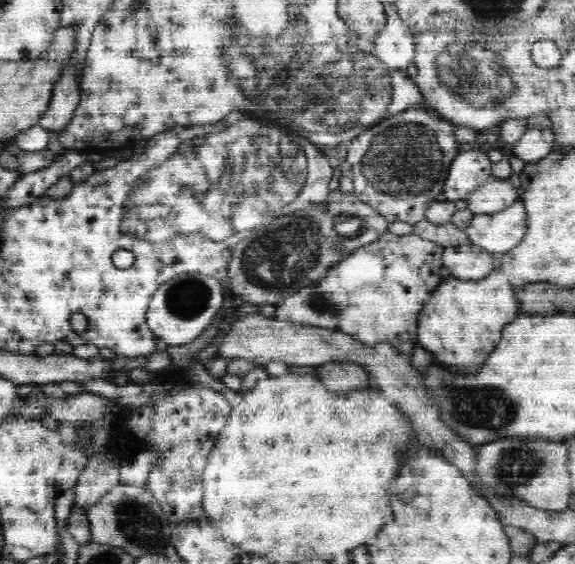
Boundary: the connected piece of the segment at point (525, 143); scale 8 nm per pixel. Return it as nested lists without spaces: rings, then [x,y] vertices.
[[[551,129],[525,131],[517,142],[513,143],[511,154],[525,163],[543,160],[551,151],[556,150],[555,131]]]

